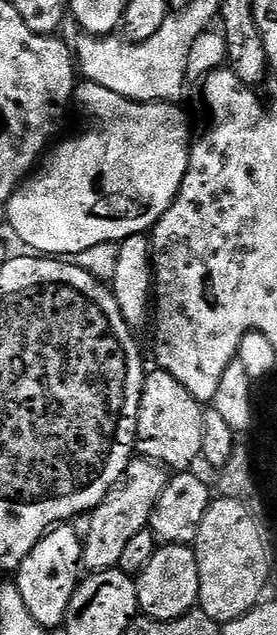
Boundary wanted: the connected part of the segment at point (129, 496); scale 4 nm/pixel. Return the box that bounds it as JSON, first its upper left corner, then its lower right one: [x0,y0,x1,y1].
[82,459,168,573]

